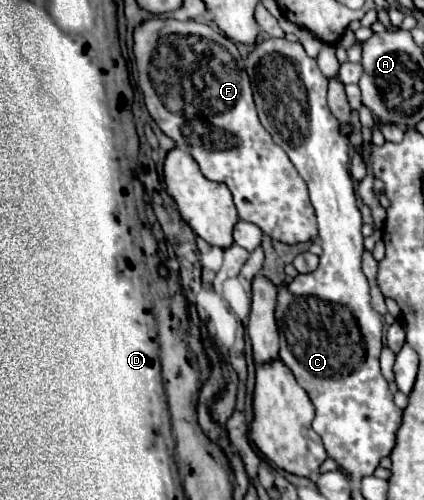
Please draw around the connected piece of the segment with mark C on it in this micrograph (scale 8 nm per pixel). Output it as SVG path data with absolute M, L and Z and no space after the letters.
M266 38L262 40L260 44L254 46L254 50L248 54L246 58L246 72L250 76L250 82L252 82L252 90L254 90L254 102L256 102L256 108L258 108L258 116L260 116L260 122L262 126L270 132L270 136L274 138L274 142L288 154L290 162L296 166L298 174L304 178L304 182L308 184L308 192L310 192L310 200L312 200L312 206L314 210L318 212L318 230L320 230L320 244L324 248L324 254L320 256L320 266L310 272L310 274L298 274L290 284L286 286L280 286L278 288L278 302L276 302L276 324L278 324L278 332L280 332L280 360L292 370L292 374L296 376L296 382L308 392L314 408L316 408L316 418L312 422L312 428L318 432L318 436L322 438L324 442L324 448L328 452L330 458L334 458L338 462L338 466L342 470L346 470L346 474L352 478L352 482L360 482L362 476L370 476L378 464L380 464L380 458L384 456L390 456L390 450L394 448L394 438L396 438L396 430L400 426L400 420L402 420L402 410L394 404L392 400L392 392L388 388L388 382L384 380L382 372L380 372L380 350L382 350L382 316L372 308L370 304L370 286L368 286L368 280L362 272L362 252L364 252L364 246L362 246L362 218L360 218L360 210L356 206L356 194L354 194L354 182L352 182L352 176L348 172L348 164L350 164L350 158L348 158L348 136L340 132L340 122L332 116L328 104L326 104L326 86L328 86L328 80L322 76L322 72L318 70L318 64L316 60L312 60L306 52L304 52L304 46L298 44L298 42L288 42L286 38Z

